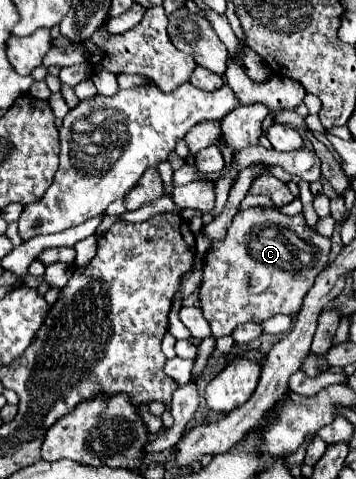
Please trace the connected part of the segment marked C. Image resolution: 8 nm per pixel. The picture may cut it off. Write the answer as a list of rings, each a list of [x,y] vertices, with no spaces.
[[[250,207],[246,211],[236,213],[224,241],[218,243],[204,257],[200,303],[204,317],[212,327],[212,335],[224,337],[230,335],[234,327],[238,327],[240,323],[246,321],[260,323],[278,313],[296,315],[304,295],[314,285],[316,275],[328,265],[328,253],[330,253],[330,239],[314,233],[306,225],[302,213],[288,217],[282,215],[278,209],[258,209],[258,207]]]

